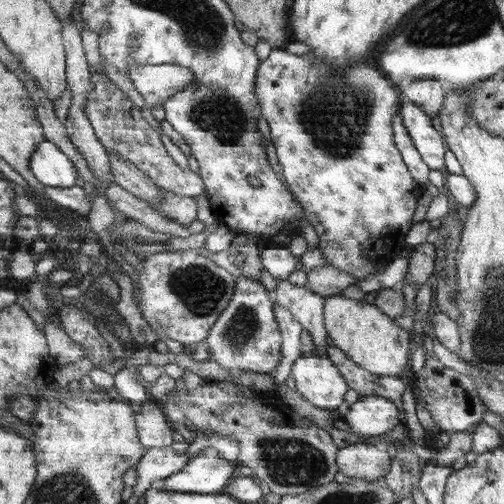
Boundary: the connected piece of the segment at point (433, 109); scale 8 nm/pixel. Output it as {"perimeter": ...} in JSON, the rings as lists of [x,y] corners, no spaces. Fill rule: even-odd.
{"perimeter":[[[433,78],[427,80],[414,80],[405,84],[401,91],[402,100],[409,100],[420,105],[432,118],[439,116],[446,97],[446,85]]]}

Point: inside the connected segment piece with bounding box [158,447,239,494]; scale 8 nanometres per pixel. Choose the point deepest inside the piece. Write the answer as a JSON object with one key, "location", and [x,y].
{"location":[209,473]}

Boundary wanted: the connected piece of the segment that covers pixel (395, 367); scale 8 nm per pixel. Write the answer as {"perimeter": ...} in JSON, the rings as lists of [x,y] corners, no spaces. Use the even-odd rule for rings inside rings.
{"perimeter":[[[340,293],[326,297],[325,304],[324,318],[332,345],[341,348],[359,367],[377,376],[399,377],[407,370],[416,340],[377,305],[345,298]]]}

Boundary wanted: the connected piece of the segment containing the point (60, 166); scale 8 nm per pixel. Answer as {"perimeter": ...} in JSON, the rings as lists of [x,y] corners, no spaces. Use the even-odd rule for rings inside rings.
{"perimeter":[[[53,141],[38,144],[30,163],[35,176],[47,186],[72,187],[77,184],[77,166]]]}

